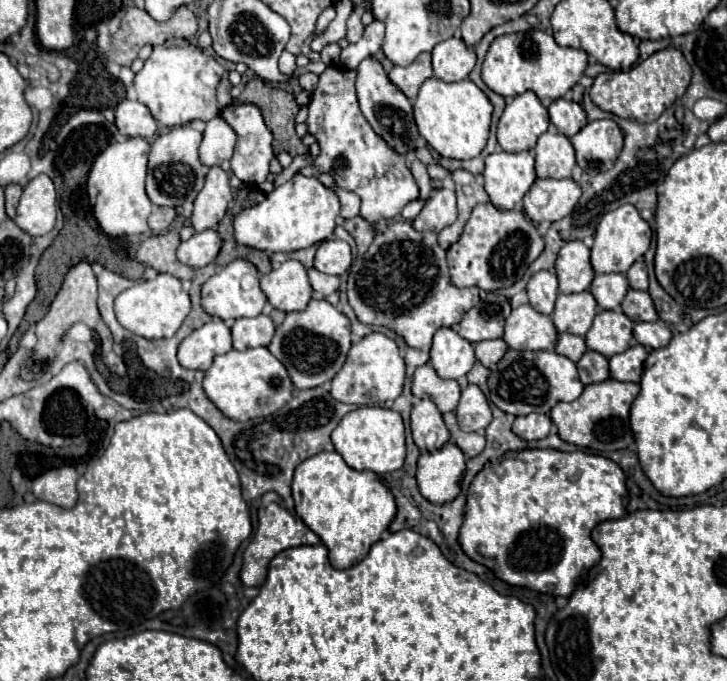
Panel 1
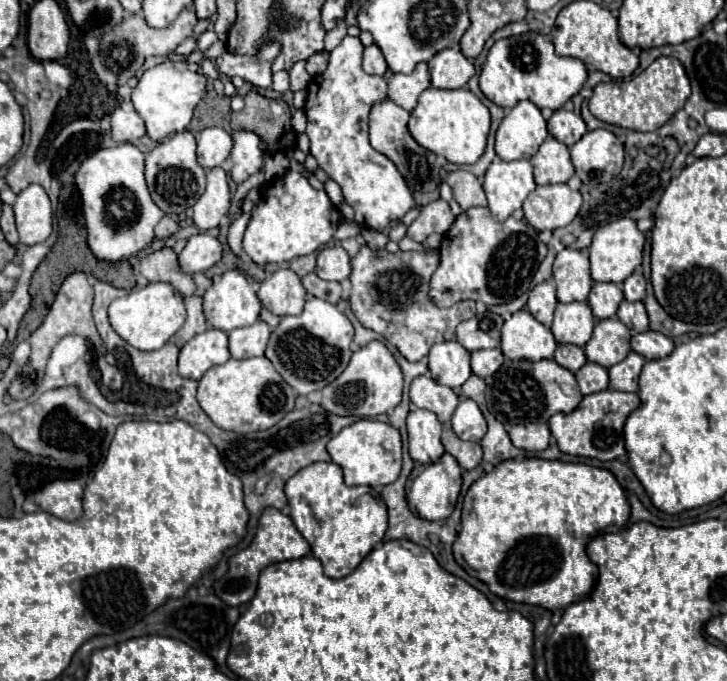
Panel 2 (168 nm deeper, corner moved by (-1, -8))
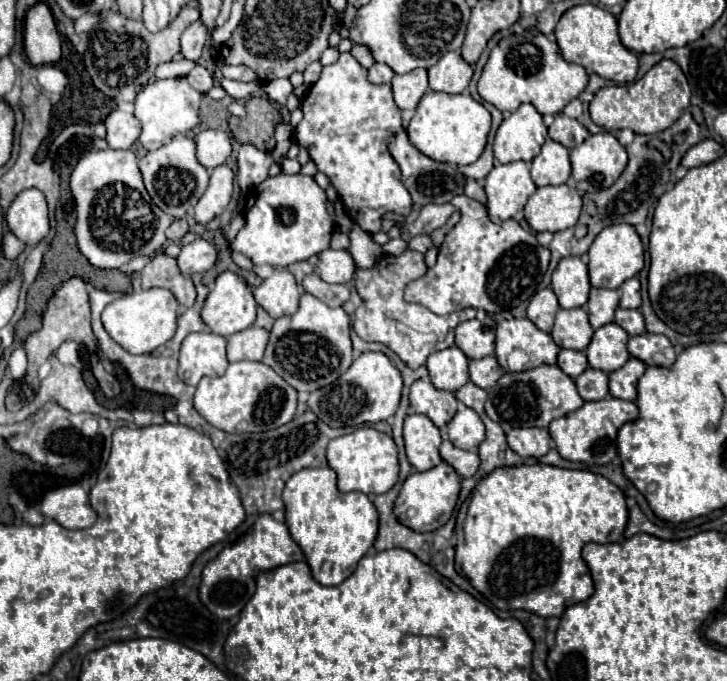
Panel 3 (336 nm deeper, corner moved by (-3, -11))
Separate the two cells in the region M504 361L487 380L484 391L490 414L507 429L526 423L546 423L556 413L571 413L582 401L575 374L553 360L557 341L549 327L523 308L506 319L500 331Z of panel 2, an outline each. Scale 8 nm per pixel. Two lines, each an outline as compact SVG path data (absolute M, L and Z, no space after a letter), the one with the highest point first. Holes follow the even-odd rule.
M525 308L504 321L500 334L504 358L542 361L555 357L557 341L552 330Z
M505 358L500 369L487 380L484 391L490 414L507 429L526 423L546 423L556 413L571 413L582 401L575 374L554 360L527 361Z

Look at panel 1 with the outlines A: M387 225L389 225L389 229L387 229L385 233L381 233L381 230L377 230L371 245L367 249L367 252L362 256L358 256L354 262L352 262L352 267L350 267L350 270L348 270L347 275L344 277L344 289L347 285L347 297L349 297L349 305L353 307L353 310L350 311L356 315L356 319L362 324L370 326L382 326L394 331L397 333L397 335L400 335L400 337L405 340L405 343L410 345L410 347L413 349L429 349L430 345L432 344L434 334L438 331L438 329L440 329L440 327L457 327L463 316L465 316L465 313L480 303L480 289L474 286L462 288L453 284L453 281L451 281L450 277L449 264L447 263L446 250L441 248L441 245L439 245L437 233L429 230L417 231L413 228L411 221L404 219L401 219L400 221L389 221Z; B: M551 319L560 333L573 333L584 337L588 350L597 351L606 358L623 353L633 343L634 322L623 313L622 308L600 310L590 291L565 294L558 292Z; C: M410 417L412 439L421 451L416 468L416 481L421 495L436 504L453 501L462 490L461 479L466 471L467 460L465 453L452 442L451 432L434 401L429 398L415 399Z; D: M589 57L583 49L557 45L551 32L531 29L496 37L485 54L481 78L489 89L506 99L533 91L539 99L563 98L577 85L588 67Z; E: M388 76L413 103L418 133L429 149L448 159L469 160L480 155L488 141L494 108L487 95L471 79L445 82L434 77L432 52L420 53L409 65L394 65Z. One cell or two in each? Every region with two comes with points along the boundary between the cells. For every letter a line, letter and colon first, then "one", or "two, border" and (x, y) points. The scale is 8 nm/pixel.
A: one
B: two, border (599, 309), (592, 323), (584, 336)
C: two, border (450, 440), (439, 448), (421, 452)
D: one
E: two, border (433, 77), (428, 78), (420, 86), (413, 103)

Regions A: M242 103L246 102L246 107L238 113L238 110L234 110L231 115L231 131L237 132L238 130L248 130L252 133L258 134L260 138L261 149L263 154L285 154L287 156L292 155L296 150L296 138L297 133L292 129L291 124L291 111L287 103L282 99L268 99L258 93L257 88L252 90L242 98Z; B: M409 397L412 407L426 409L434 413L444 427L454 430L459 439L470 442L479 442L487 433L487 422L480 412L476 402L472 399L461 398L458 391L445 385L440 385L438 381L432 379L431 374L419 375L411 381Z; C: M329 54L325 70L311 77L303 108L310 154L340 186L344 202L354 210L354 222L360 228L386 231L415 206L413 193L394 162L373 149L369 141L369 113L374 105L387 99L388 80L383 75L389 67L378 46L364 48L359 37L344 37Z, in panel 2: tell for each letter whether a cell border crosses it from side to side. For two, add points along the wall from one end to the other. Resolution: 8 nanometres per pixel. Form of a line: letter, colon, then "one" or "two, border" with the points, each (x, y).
A: one
B: two, border (461, 398), (451, 415), (450, 426)
C: two, border (364, 48), (362, 51), (361, 67), (369, 74), (382, 76)

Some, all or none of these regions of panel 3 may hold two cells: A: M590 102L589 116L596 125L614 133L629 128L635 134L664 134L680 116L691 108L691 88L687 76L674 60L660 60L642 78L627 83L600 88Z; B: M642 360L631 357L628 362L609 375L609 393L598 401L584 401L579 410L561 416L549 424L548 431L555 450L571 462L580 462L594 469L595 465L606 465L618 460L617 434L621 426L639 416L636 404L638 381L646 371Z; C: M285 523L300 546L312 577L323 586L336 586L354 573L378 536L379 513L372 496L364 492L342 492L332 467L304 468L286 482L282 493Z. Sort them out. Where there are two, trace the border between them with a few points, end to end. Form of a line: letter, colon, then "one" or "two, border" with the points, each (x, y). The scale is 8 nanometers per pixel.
A: one
B: two, border (609, 393), (616, 397), (635, 401)
C: one

